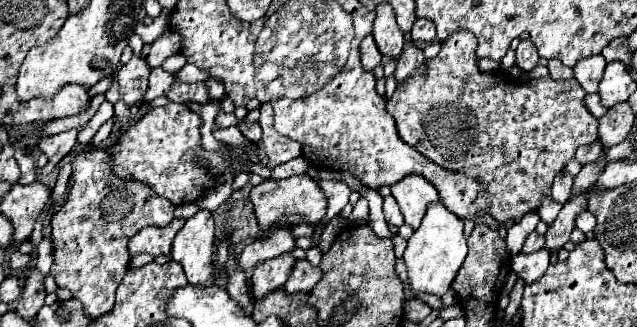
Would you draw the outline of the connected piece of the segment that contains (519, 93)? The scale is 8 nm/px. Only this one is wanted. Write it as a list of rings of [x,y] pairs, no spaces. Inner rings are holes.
[[[469,31],[453,33],[435,59],[427,63],[425,77],[407,79],[393,97],[387,101],[387,111],[397,123],[399,137],[415,147],[421,155],[437,163],[439,167],[471,175],[489,193],[491,203],[485,209],[499,223],[519,223],[523,215],[537,211],[541,201],[551,193],[551,183],[565,165],[575,157],[577,147],[597,141],[599,119],[595,119],[585,107],[585,91],[577,79],[555,81],[549,75],[516,83],[509,79],[497,79],[497,73],[481,73],[475,57],[477,39]]]

